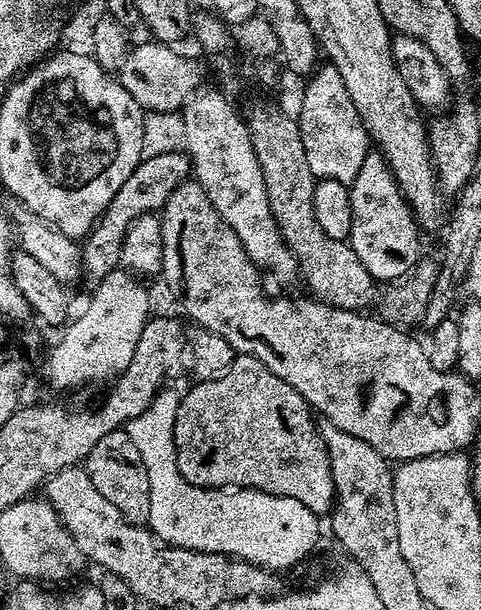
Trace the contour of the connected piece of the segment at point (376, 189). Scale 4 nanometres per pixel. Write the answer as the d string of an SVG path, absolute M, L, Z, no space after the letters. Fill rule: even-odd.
M378 150L366 153L364 166L349 185L351 198L351 232L348 243L356 250L356 258L364 262L364 270L375 281L397 282L411 272L420 259L418 253L418 230L420 224L406 201L397 178L390 171L385 157Z

